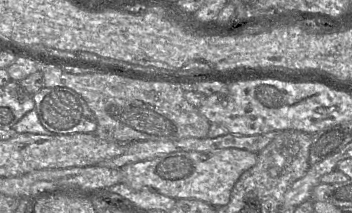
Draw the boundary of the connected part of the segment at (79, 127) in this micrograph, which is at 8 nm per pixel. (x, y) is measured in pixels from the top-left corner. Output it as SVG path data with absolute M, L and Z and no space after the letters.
M43 87L32 95L35 110L41 124L54 134L94 133L97 129L95 115L85 100L75 91L66 87Z

